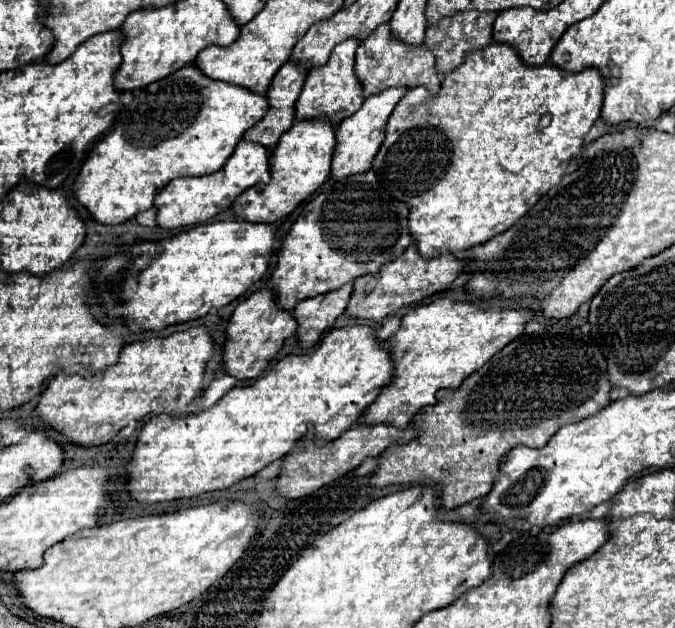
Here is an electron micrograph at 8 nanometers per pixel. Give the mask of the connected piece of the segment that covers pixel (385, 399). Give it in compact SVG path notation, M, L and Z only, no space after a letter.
M437 297L429 305L411 309L403 319L397 333L389 341L393 357L393 381L387 385L377 401L373 401L359 423L365 425L393 425L407 427L411 417L427 405L433 405L435 391L457 389L473 371L483 367L507 343L517 339L525 323L533 317L531 311L519 309L477 309L471 303L459 303L447 297Z

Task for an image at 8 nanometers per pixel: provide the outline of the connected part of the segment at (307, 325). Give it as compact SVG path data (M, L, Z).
M343 285L339 289L333 289L321 297L311 297L293 309L293 317L297 321L297 343L301 349L311 349L319 343L325 331L335 323L339 315L343 315L349 297L351 297L353 285Z

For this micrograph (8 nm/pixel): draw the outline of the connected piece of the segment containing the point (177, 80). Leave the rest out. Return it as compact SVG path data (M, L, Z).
M187 65L177 73L135 91L133 101L117 115L113 129L97 141L85 159L77 179L73 181L75 199L89 211L91 219L101 225L119 225L133 219L139 211L153 207L155 193L177 177L211 175L219 171L235 151L243 133L267 113L265 95L251 93L243 87L213 81L195 65Z

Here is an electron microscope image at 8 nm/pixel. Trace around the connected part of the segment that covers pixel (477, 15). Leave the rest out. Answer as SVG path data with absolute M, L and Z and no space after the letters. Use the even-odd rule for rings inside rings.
M463 11L457 13L455 17L443 17L435 29L429 27L425 33L425 47L433 47L433 55L435 55L435 67L437 73L447 75L453 69L457 69L461 65L461 61L465 59L465 55L473 49L483 49L491 43L491 31L493 31L493 21L495 21L497 13L481 13L481 11Z

